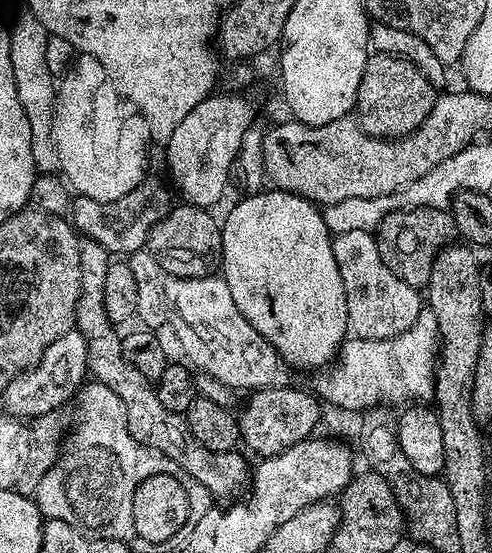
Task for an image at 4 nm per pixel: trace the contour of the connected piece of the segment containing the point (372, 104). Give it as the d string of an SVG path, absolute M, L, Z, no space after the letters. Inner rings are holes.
M374 53L366 61L364 75L360 79L360 91L358 92L358 103L356 106L356 120L358 126L365 133L373 137L384 137L393 139L395 137L406 137L428 119L436 100L436 86L422 74L410 61L399 57L390 57L387 53Z

